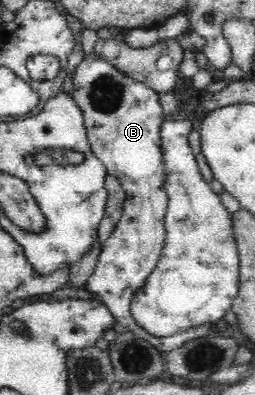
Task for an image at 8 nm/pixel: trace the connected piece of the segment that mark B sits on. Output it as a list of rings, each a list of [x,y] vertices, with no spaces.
[[[93,52],[85,55],[76,68],[72,97],[82,110],[92,151],[106,166],[107,173],[119,179],[127,196],[121,218],[105,240],[93,274],[86,280],[86,290],[94,292],[118,322],[163,354],[189,340],[215,334],[213,327],[203,324],[179,335],[153,336],[142,329],[131,314],[131,300],[145,286],[147,276],[159,263],[166,238],[168,196],[163,187],[165,167],[160,139],[165,113],[159,95]]]

